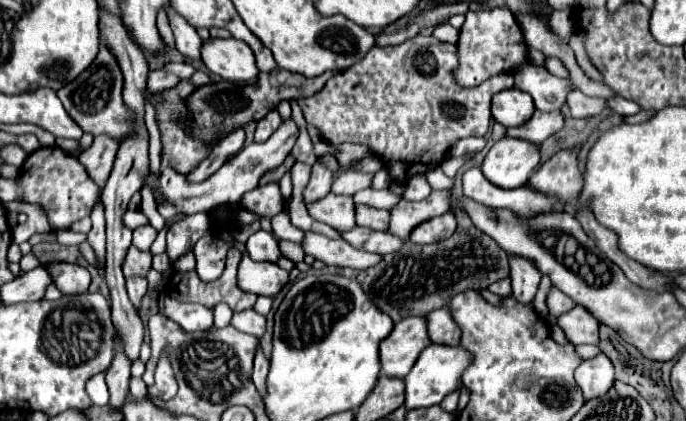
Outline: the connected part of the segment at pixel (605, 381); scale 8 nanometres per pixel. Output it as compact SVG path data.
M603 353L597 355L595 359L583 361L575 371L575 381L583 391L585 401L605 395L615 381L611 361Z

